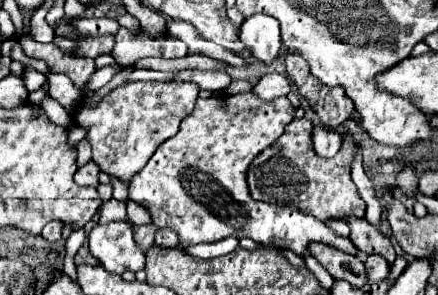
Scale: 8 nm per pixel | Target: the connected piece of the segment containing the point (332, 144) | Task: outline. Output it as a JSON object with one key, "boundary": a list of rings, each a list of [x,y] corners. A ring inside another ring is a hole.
{"boundary":[[[317,125],[313,127],[313,145],[319,157],[335,157],[341,149],[341,135],[329,127]]]}

